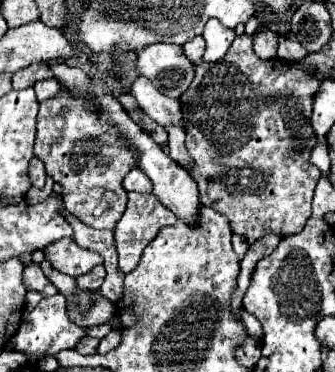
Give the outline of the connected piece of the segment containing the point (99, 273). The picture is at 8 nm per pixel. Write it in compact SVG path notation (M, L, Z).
M99 264L87 276L77 278L77 286L83 288L83 290L99 290L103 280L105 280L105 268Z

